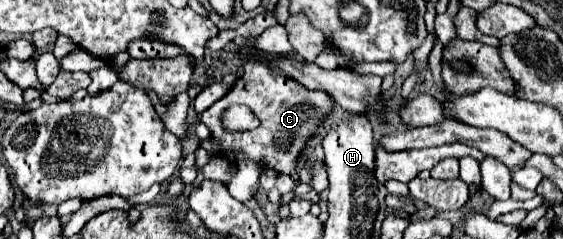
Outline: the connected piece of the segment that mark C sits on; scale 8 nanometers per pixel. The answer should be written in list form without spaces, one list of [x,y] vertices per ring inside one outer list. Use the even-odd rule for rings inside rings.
[[[253,60],[245,64],[245,74],[235,82],[231,92],[217,100],[213,106],[209,106],[199,120],[213,130],[213,138],[221,142],[221,146],[227,150],[227,158],[233,160],[235,150],[243,150],[247,158],[253,158],[261,162],[267,168],[277,170],[279,174],[289,174],[295,170],[297,156],[301,154],[307,138],[313,136],[317,130],[317,124],[325,114],[331,110],[331,100],[325,96],[325,92],[309,92],[305,86],[295,82],[289,76],[283,76],[281,72]],[[231,104],[245,104],[251,108],[251,112],[261,120],[261,126],[257,130],[243,130],[243,132],[229,132],[223,128],[223,112]]]

